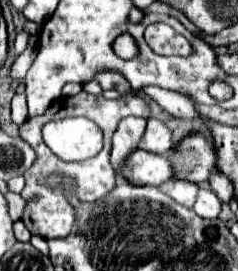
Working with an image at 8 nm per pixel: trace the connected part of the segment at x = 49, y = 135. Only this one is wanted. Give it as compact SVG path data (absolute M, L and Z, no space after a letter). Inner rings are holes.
M87 118L53 120L43 126L47 146L65 162L93 158L103 148L103 134L95 122Z

